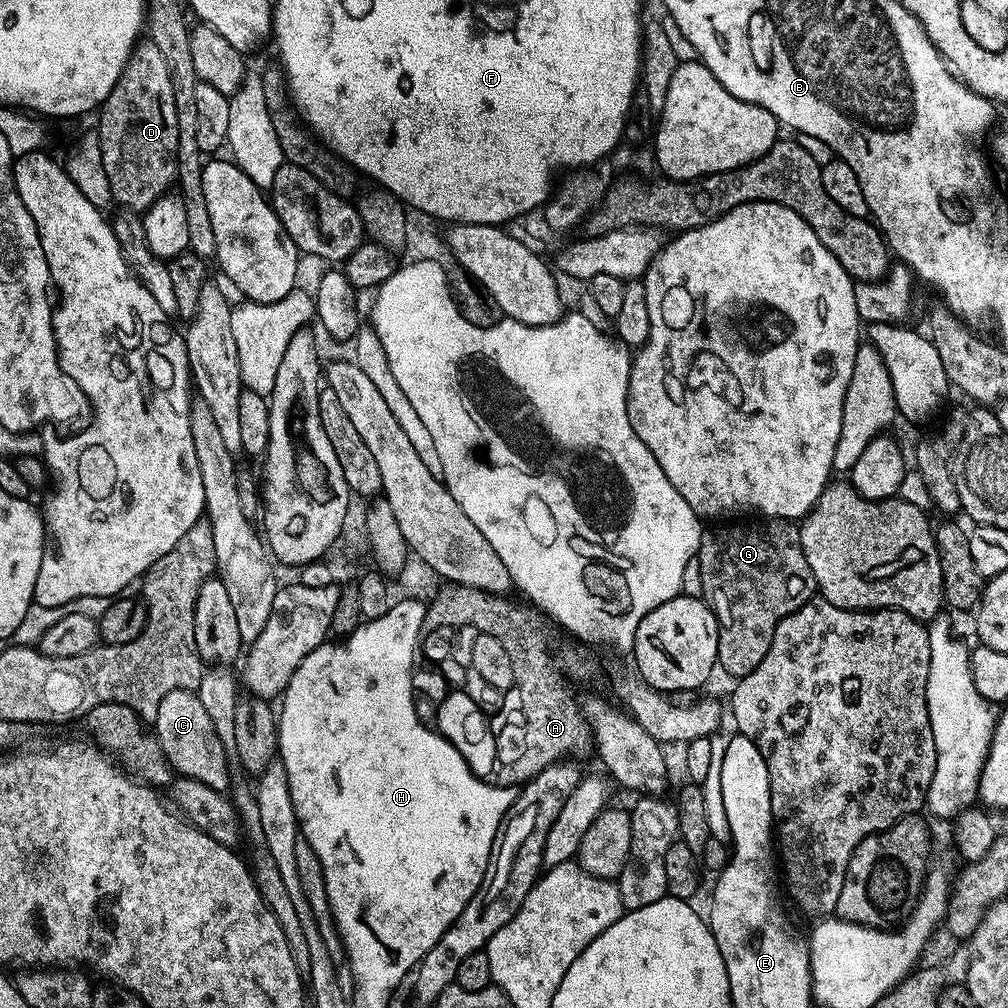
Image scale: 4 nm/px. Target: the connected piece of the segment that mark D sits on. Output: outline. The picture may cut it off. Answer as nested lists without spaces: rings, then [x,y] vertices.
[[[144,38],[132,49],[130,58],[110,94],[98,109],[101,142],[101,162],[109,179],[112,199],[132,214],[143,214],[157,198],[165,195],[176,180],[176,151],[178,150],[178,114],[174,106],[174,86],[170,82],[170,70],[166,58],[162,58],[158,46]]]

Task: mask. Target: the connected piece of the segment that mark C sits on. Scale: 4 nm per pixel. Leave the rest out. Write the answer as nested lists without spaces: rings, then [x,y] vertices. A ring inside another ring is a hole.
[[[174,690],[162,698],[158,706],[158,714],[154,721],[154,731],[166,758],[170,762],[173,773],[181,777],[189,776],[198,782],[206,782],[214,790],[224,792],[229,787],[228,767],[230,761],[226,750],[218,738],[205,707],[199,701],[195,691]],[[227,786],[227,787],[226,787]]]

